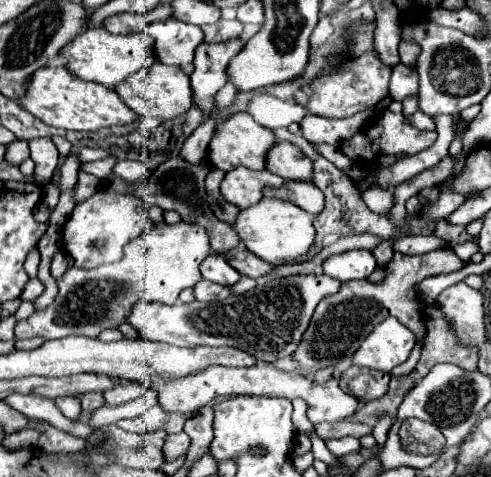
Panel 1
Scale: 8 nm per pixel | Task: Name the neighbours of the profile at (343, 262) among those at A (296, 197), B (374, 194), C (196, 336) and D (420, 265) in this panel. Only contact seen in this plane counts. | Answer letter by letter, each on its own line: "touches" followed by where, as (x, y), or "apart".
A: apart
B: apart
C: touches (332, 277)
D: touches (354, 279)

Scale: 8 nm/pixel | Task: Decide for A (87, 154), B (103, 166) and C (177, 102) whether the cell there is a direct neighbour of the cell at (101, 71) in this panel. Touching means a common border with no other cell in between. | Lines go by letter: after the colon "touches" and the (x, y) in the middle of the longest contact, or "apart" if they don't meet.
A: apart
B: apart
C: touches (134, 73)

